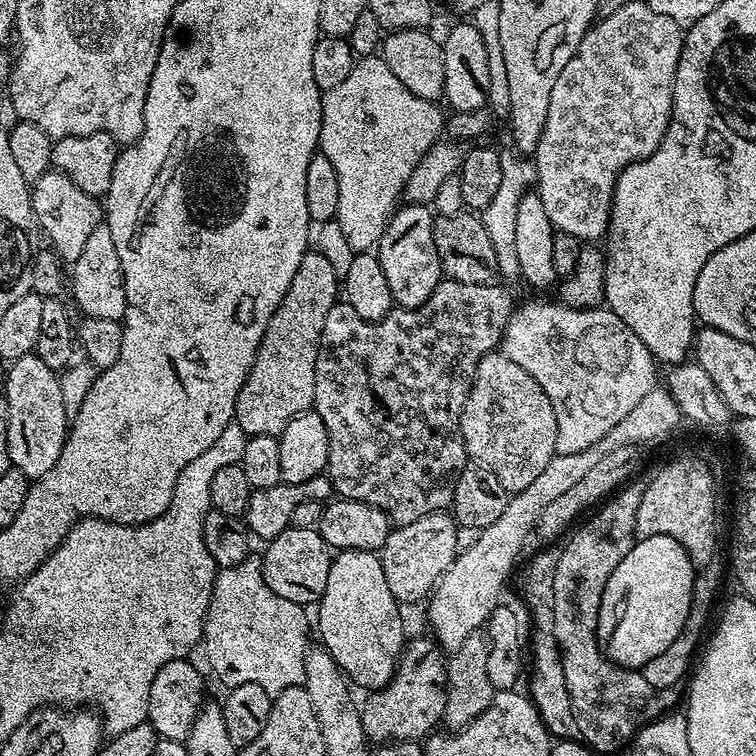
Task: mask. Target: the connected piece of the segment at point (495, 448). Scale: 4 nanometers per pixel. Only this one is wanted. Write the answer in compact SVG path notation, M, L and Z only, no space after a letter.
M500 350L487 352L478 362L472 389L460 415L460 433L469 461L486 466L486 470L490 470L490 474L502 482L509 494L526 490L526 486L530 486L530 482L534 482L542 470L546 470L546 462L557 455L556 443L560 437L554 406L550 406L546 390L542 390L542 386L538 386L538 382L534 382L534 378L530 378L522 366L518 366L518 362L510 362L510 358Z

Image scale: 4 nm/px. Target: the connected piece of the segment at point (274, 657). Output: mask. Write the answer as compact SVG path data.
M249 554L242 562L238 562L238 566L219 569L204 619L202 648L204 644L204 656L213 674L224 683L223 687L230 689L254 682L254 686L262 686L262 690L273 694L287 688L301 687L306 678L306 654L310 647L310 616L304 612L307 612L305 605L278 598L278 594L266 586L264 562L259 555Z

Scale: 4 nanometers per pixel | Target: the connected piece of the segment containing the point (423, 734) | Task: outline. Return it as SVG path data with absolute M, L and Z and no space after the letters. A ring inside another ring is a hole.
M435 639L407 641L400 663L385 688L367 693L368 701L360 708L362 730L373 745L401 740L423 741L437 731L446 710L448 665L445 653Z

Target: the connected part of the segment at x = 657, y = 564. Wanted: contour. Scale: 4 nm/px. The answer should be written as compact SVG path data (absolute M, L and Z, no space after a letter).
M645 536L614 566L614 574L602 590L598 636L606 642L608 659L621 668L643 669L650 658L669 649L687 624L691 614L696 572L688 551L669 536Z

